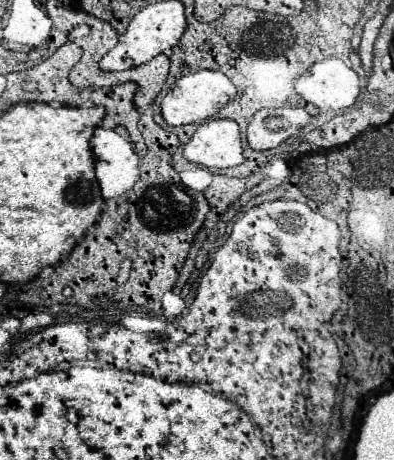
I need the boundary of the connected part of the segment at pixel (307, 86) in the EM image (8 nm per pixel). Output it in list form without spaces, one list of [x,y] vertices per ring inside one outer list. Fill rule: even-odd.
[[[342,59],[316,61],[296,81],[296,93],[318,109],[342,111],[354,105],[360,85],[358,75]]]

